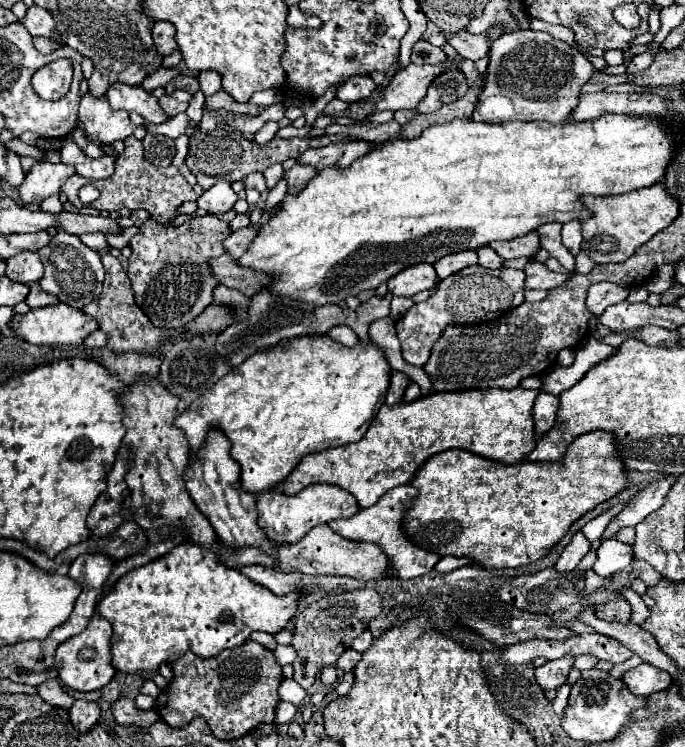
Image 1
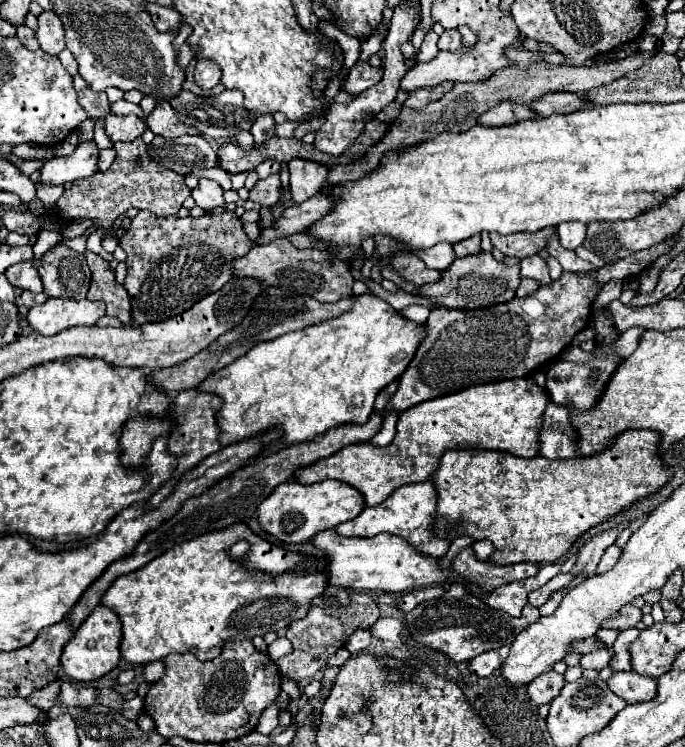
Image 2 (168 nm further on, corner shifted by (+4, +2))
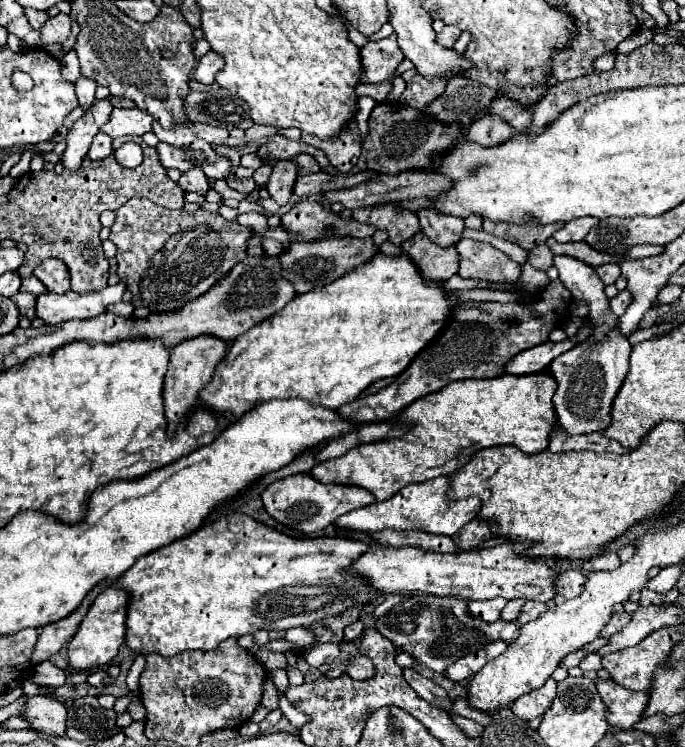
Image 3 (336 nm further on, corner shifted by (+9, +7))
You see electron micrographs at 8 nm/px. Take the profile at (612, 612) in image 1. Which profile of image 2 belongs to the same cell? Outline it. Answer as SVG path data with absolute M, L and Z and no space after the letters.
M624 605L624 609L616 613L616 617L610 617L608 621L604 621L604 627L614 629L614 631L624 631L624 629L636 627L638 621L642 621L642 611L634 605Z

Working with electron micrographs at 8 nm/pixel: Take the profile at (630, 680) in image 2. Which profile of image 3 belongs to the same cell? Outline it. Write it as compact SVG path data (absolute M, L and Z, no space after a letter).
M599 680L597 692L607 704L607 722L611 728L631 730L633 724L641 720L643 708L647 708L649 694L647 692L633 692L627 690L613 680Z

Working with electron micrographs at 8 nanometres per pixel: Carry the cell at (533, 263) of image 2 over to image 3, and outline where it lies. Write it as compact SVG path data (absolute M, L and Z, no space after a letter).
M539 244L529 252L529 264L535 266L537 270L547 272L553 266L553 252L549 250L547 244Z

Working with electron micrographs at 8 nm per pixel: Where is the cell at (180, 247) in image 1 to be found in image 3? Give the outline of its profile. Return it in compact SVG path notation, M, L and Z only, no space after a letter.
M131 198L127 204L115 210L115 222L111 226L109 240L117 246L117 266L121 256L121 266L117 268L119 278L127 284L133 294L133 306L147 306L153 314L157 312L173 312L183 304L199 298L207 292L221 276L225 276L237 262L247 258L247 240L253 230L249 226L241 226L237 220L229 222L217 212L197 210L169 210L153 204L147 198Z

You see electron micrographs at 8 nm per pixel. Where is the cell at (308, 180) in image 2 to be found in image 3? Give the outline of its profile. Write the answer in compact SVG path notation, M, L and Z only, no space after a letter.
M279 160L279 162L275 162L273 172L271 172L269 182L265 184L265 188L269 190L271 198L279 206L285 206L289 202L295 178L297 178L297 166L295 166L295 162L291 162L291 160Z

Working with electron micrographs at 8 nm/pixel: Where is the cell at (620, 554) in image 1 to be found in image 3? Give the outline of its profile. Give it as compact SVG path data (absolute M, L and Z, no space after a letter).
M605 550L601 556L593 556L589 560L583 562L583 572L589 574L589 572L597 572L597 570L615 570L619 566L619 556L615 552L609 552Z

